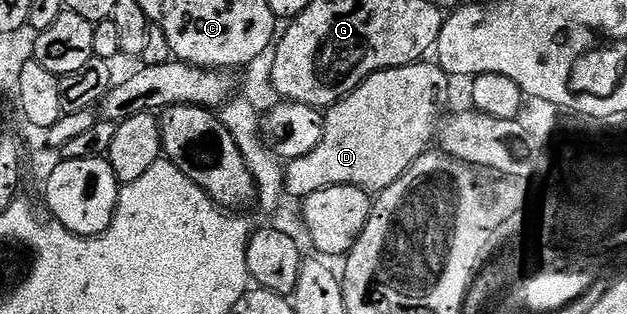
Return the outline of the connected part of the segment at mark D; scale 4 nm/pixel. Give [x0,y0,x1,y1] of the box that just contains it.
[284,62,450,202]

